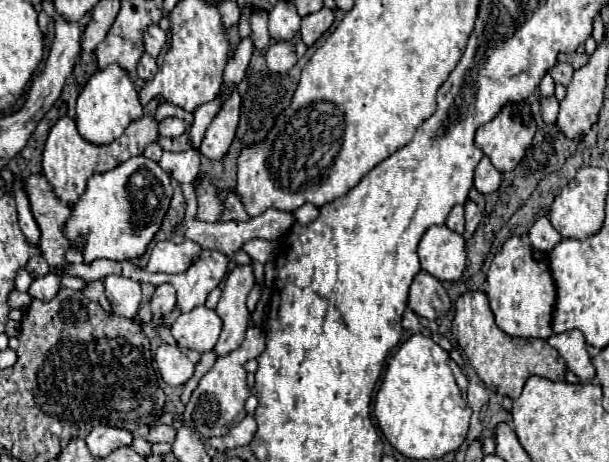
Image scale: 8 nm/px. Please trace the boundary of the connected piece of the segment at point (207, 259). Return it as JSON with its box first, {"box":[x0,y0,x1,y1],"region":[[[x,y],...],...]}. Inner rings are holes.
{"box":[153,249,229,325],"region":[[[217,249],[201,251],[199,259],[181,275],[159,275],[153,273],[153,283],[171,283],[177,291],[177,309],[157,321],[157,325],[171,325],[177,315],[203,305],[207,295],[225,279],[229,257]]]}

